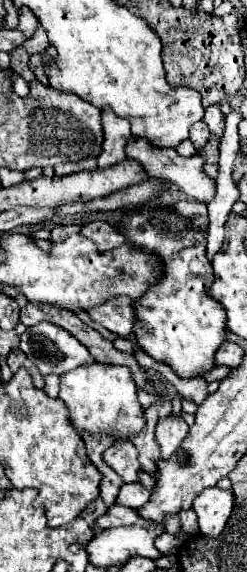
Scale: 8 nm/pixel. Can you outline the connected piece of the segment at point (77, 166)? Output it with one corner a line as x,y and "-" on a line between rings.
90,159
90,161
80,161
80,163
62,163
62,165
56,165
54,167
54,175
56,177
72,175
72,173
80,173
84,169
96,169
96,161

